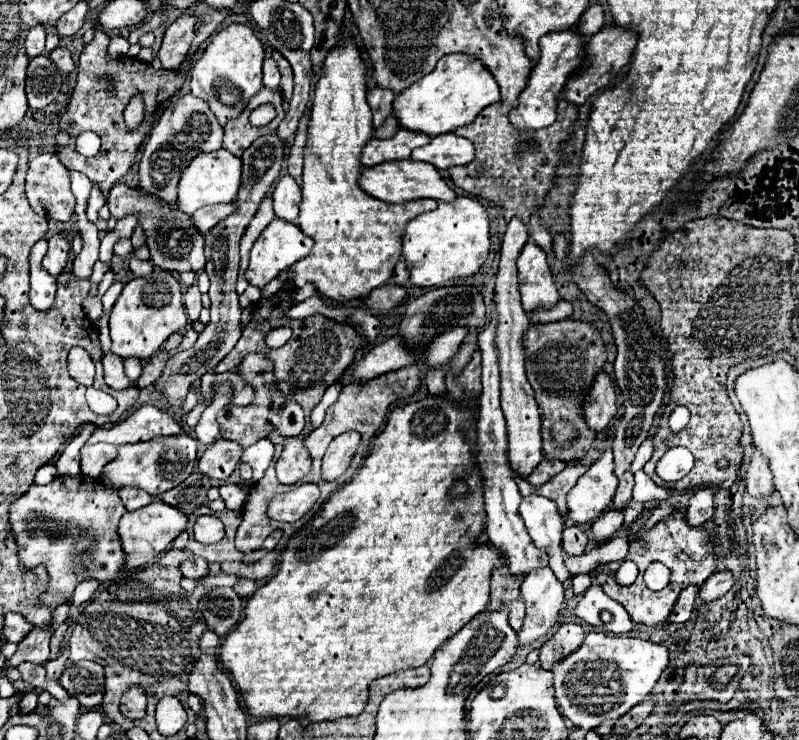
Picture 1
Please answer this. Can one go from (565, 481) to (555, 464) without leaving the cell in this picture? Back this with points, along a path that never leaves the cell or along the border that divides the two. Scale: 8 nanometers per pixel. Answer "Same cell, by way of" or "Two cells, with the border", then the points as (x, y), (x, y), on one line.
Two cells, with the border (527, 478), (532, 485), (543, 485), (552, 477), (558, 475), (558, 473), (561, 473), (568, 463)

